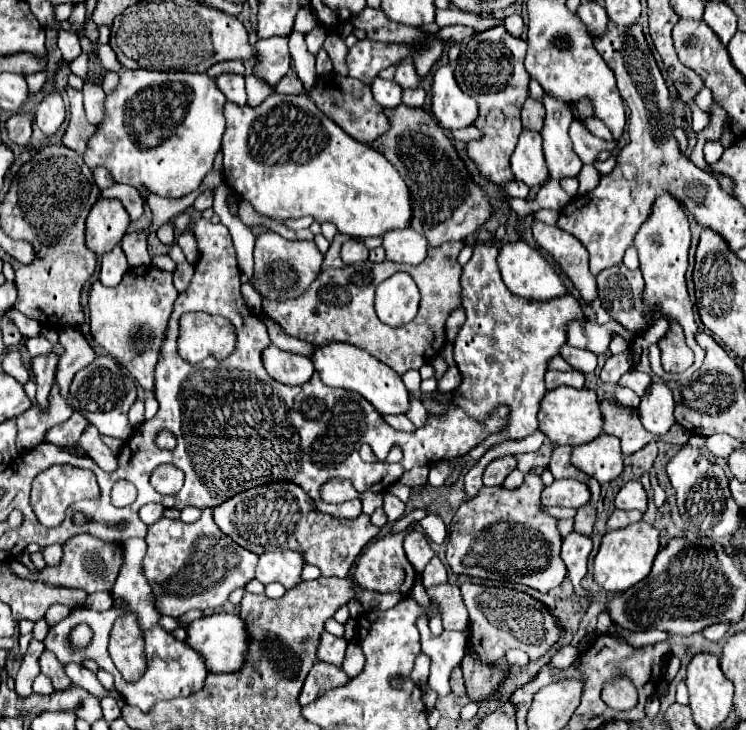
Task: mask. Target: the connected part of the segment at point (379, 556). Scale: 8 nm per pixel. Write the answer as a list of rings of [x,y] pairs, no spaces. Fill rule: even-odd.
[[[408,527],[406,531],[402,533],[388,533],[386,537],[378,539],[378,541],[372,541],[364,553],[360,555],[358,559],[358,565],[356,565],[356,581],[360,587],[364,587],[366,591],[378,591],[378,593],[392,593],[392,591],[402,591],[408,595],[410,587],[414,585],[414,579],[416,579],[416,571],[414,567],[408,563],[406,555],[404,555],[404,549],[402,549],[402,539],[404,535],[412,531],[412,527]]]

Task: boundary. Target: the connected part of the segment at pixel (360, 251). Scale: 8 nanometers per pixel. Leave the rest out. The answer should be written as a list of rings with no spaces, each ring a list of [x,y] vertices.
[[[346,241],[342,247],[342,259],[346,265],[354,265],[368,259],[368,249],[358,241]]]

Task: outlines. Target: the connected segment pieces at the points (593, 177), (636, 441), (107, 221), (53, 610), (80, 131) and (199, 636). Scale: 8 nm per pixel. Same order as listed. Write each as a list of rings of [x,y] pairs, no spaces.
[[[584,165],[578,175],[578,195],[592,191],[600,181],[600,173],[592,165]]]
[[[602,401],[600,411],[604,419],[604,425],[602,425],[604,433],[614,435],[622,441],[624,455],[632,455],[638,449],[642,449],[646,443],[660,439],[660,435],[652,435],[650,431],[644,431],[644,425],[640,423],[636,409]]]
[[[98,199],[86,219],[86,247],[96,255],[120,243],[130,225],[130,215],[120,199]]]
[[[52,605],[52,607],[46,611],[44,619],[46,619],[46,623],[52,627],[52,625],[56,625],[58,621],[66,619],[68,615],[70,615],[70,609],[66,609],[64,605]]]
[[[66,85],[64,91],[70,97],[70,123],[68,123],[68,129],[66,129],[64,137],[62,137],[62,143],[68,149],[74,149],[80,155],[84,155],[84,151],[88,147],[88,139],[94,135],[96,127],[86,121],[82,91],[78,91],[78,89],[70,87],[70,85]]]
[[[212,613],[192,621],[186,629],[186,645],[202,655],[208,671],[238,671],[244,663],[244,653],[248,651],[248,633],[246,625],[238,615],[230,613]]]

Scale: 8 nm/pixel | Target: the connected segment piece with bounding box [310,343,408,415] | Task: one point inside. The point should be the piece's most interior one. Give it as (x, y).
(339, 365)

